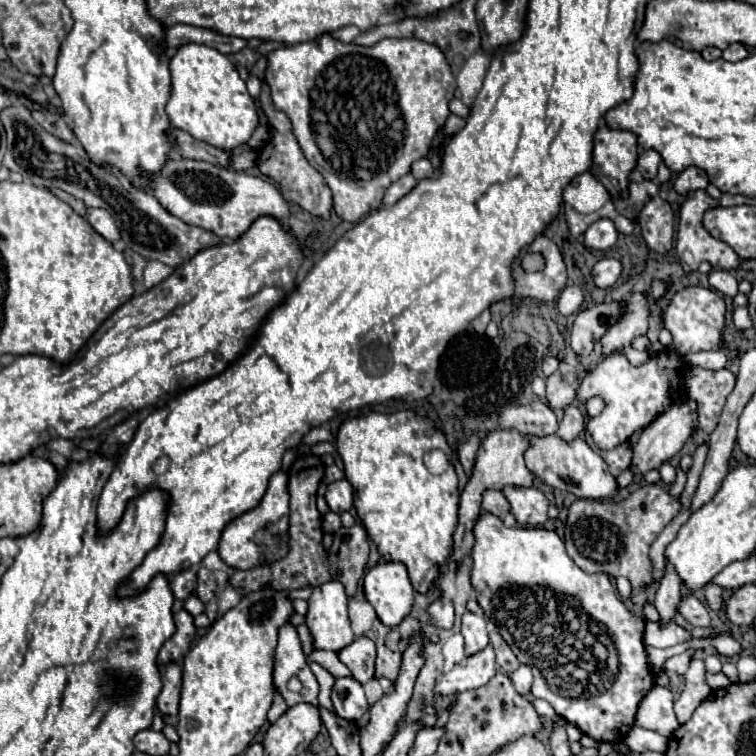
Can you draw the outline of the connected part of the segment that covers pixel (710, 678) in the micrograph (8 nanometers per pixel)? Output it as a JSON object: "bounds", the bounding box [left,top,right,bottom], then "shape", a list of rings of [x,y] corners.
{"bounds":[706,672,734,690],"shape":[[[706,672],[706,684],[708,684],[712,690],[716,690],[716,688],[726,688],[726,686],[730,686],[732,682],[734,682],[734,680],[728,678],[728,676],[722,674],[722,672],[718,672],[718,674]]]}

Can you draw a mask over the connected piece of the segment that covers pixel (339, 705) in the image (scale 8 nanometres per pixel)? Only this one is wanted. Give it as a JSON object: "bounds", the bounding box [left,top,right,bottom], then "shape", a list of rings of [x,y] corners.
{"bounds":[332,678,368,722],"shape":[[[338,678],[332,688],[332,704],[336,716],[358,722],[368,712],[368,700],[364,688],[354,678]]]}

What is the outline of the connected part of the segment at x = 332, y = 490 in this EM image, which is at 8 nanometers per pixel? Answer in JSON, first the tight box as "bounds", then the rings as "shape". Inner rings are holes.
{"bounds":[326,478,354,514],"shape":[[[346,478],[328,484],[326,502],[328,502],[332,512],[340,514],[340,512],[350,510],[352,508],[352,498],[354,498],[354,492],[352,492],[352,486],[350,486],[350,482]]]}

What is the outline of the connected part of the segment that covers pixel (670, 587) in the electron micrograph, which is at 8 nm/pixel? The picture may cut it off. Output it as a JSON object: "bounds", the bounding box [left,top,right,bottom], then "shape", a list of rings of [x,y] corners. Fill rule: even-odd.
{"bounds":[654,562,682,624],"shape":[[[666,562],[666,572],[664,572],[664,578],[660,580],[660,588],[658,588],[656,600],[654,600],[654,606],[662,616],[660,624],[672,622],[676,606],[682,598],[680,588],[682,588],[682,580],[678,578],[678,574],[674,574],[674,570],[670,570],[670,562]]]}

